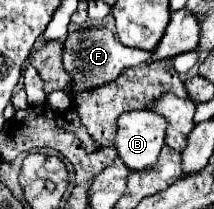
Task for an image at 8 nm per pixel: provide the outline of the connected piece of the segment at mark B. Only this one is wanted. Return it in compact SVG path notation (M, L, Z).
M151 110L125 112L117 120L115 150L129 170L151 168L165 146L165 118Z

